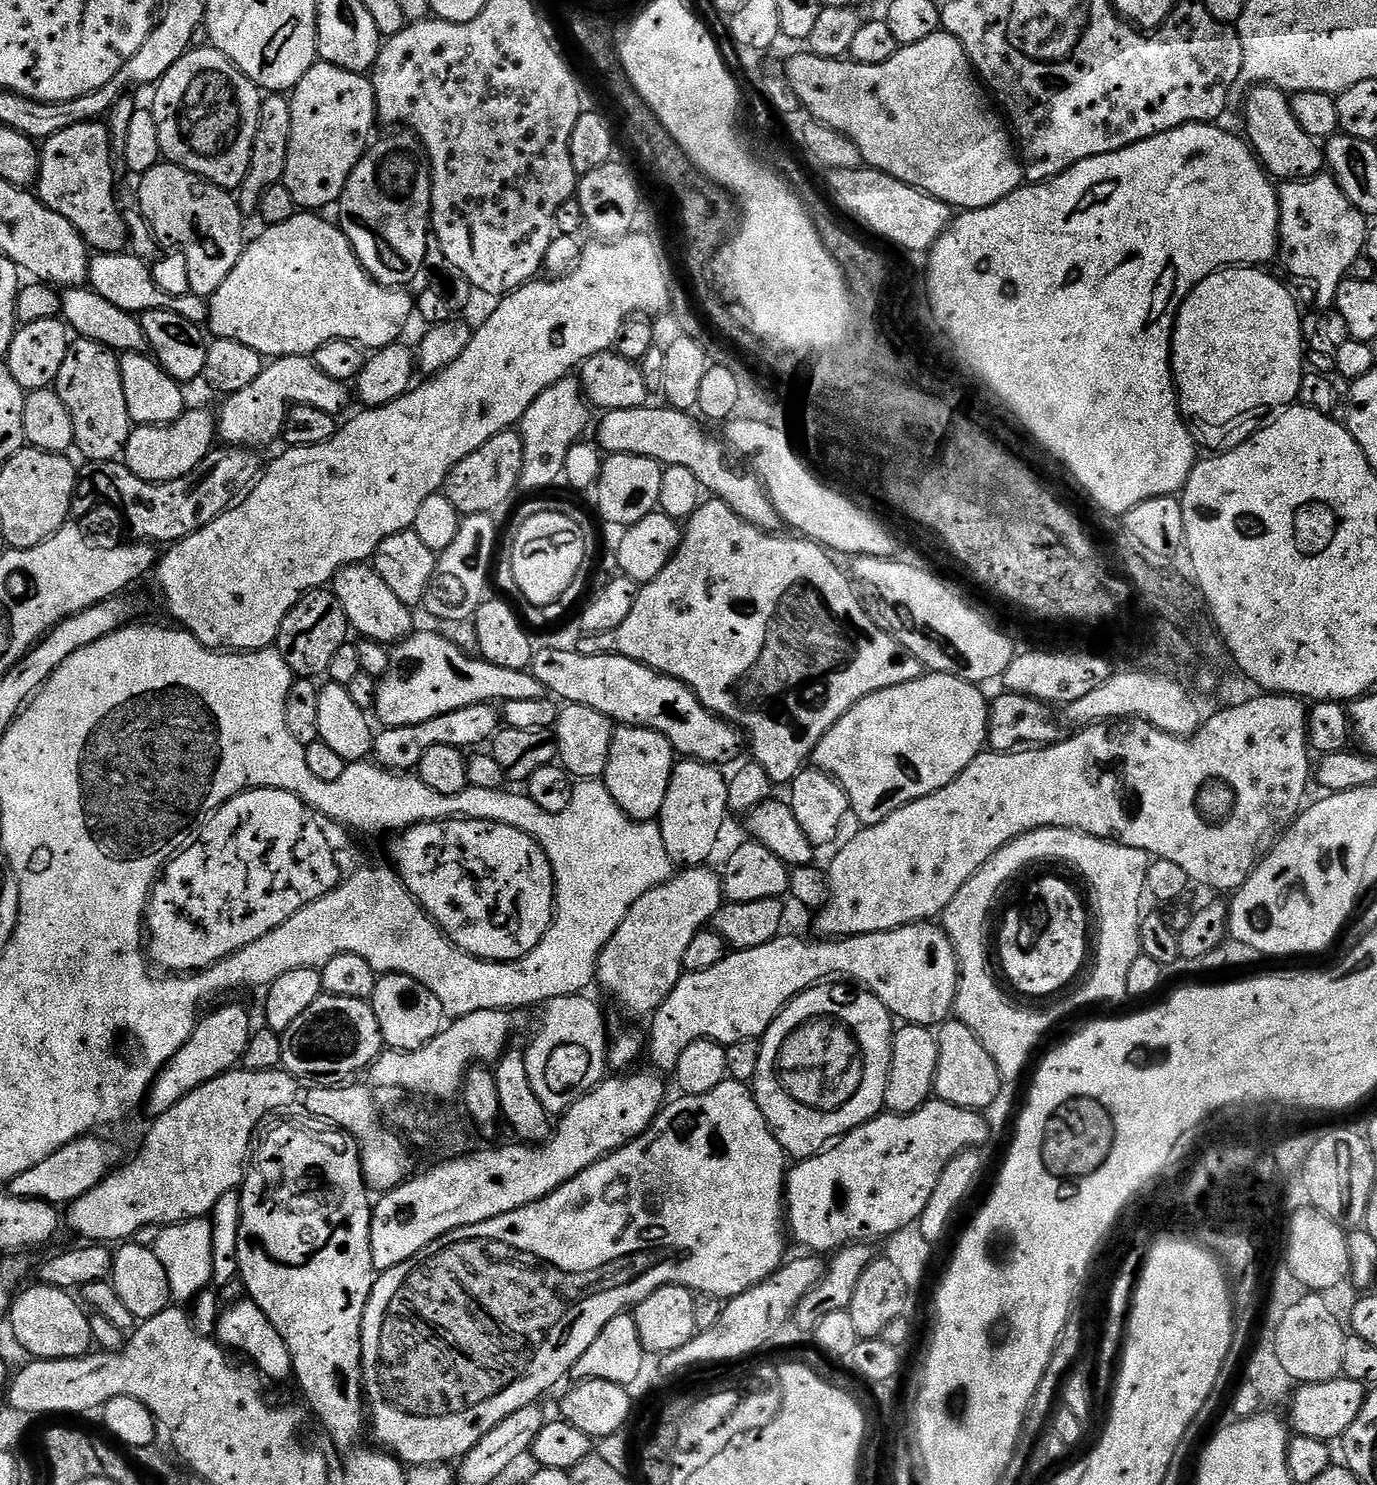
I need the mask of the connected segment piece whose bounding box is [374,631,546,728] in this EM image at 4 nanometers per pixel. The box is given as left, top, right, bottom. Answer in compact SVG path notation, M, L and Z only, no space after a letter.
M413 631L391 649L389 668L379 677L376 686L376 707L374 716L381 720L384 728L401 728L402 726L418 726L418 722L430 722L430 718L438 718L442 714L450 714L450 710L458 710L471 704L486 704L526 698L545 699L546 693L542 682L532 676L528 670L506 670L502 666L494 666L483 658L468 656L461 649L436 633Z

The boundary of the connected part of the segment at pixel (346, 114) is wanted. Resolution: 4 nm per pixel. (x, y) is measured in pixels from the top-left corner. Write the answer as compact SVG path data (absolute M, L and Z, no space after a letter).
M317 62L291 89L292 133L290 134L290 150L282 183L290 190L297 209L324 210L337 203L344 192L346 182L354 170L354 166L362 159L373 139L372 127L377 127L376 91L372 89L372 81L367 75L342 70L333 64Z

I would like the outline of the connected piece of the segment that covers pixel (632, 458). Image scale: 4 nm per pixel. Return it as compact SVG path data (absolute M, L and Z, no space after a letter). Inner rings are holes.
M608 454L603 457L600 476L594 485L596 508L608 524L631 526L657 511L662 494L665 465L638 454Z

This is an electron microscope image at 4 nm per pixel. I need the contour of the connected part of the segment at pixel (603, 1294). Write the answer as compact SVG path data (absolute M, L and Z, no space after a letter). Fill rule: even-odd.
M725 1078L721 1084L714 1086L714 1090L706 1094L681 1095L679 1099L673 1104L672 1101L665 1103L647 1132L643 1132L636 1140L630 1141L609 1156L594 1162L546 1198L530 1206L522 1206L510 1214L502 1214L498 1218L490 1218L486 1222L454 1230L430 1242L430 1246L414 1254L414 1258L377 1275L376 1285L372 1287L372 1293L366 1302L360 1337L362 1378L366 1412L370 1417L370 1432L371 1435L372 1432L376 1435L375 1443L383 1451L391 1452L405 1466L459 1461L470 1450L474 1450L474 1446L478 1446L478 1442L482 1442L482 1438L490 1434L490 1430L494 1430L494 1426L498 1426L502 1418L510 1418L514 1410L522 1410L522 1406L537 1403L543 1392L550 1391L563 1376L567 1377L574 1362L578 1362L578 1358L582 1358L582 1354L590 1350L594 1338L602 1334L602 1326L606 1326L610 1318L623 1316L629 1310L635 1309L636 1305L650 1298L654 1290L677 1284L689 1288L693 1294L705 1292L727 1302L732 1297L758 1286L763 1280L775 1277L776 1271L786 1260L786 1177L790 1171L790 1164L784 1148L776 1141L772 1129L764 1120L753 1089L747 1083ZM500 1244L508 1251L501 1264ZM519 1252L525 1252L536 1260L520 1260ZM464 1292L469 1292L473 1302L484 1311L476 1316L476 1332L484 1336L485 1350L496 1352L493 1356L484 1352L481 1356L472 1357L472 1352L468 1349L468 1339L472 1336L472 1316L464 1309Z

